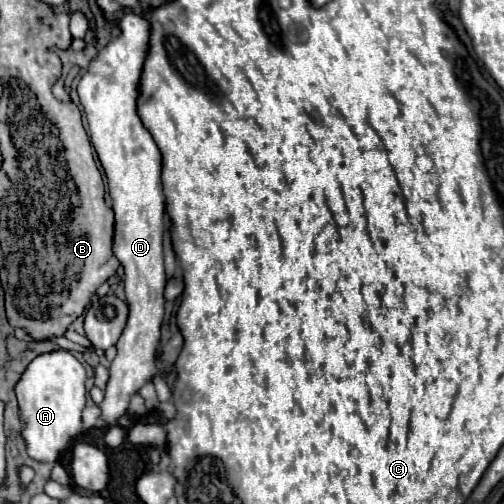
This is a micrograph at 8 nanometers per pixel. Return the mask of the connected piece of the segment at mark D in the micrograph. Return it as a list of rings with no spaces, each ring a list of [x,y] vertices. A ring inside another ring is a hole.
[[[123,9],[123,15],[117,19],[117,31],[111,35],[107,45],[91,59],[85,75],[79,81],[79,99],[87,115],[91,143],[97,151],[97,157],[103,165],[103,171],[107,175],[109,195],[113,199],[113,213],[115,213],[115,241],[113,241],[113,253],[119,259],[119,263],[125,269],[125,295],[129,303],[129,321],[125,331],[121,333],[117,341],[117,357],[111,361],[109,367],[109,381],[105,387],[105,399],[99,403],[101,415],[99,419],[107,425],[115,425],[119,417],[127,413],[129,401],[133,395],[139,393],[139,389],[149,383],[157,375],[155,365],[155,351],[161,337],[161,323],[163,323],[163,289],[165,289],[165,269],[163,269],[163,211],[165,211],[165,197],[163,197],[163,185],[161,185],[161,153],[155,145],[151,133],[143,127],[139,115],[137,115],[137,99],[139,99],[139,81],[143,73],[143,63],[149,51],[149,33],[151,25],[149,21],[135,13],[133,9]]]

